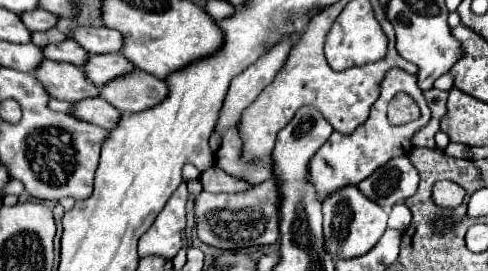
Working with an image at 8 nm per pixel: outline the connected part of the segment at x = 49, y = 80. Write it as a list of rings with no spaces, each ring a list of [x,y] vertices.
[[[42,60],[34,70],[34,76],[36,80],[40,80],[44,90],[56,100],[78,102],[82,98],[98,96],[98,88],[84,78],[82,68],[72,64]]]

